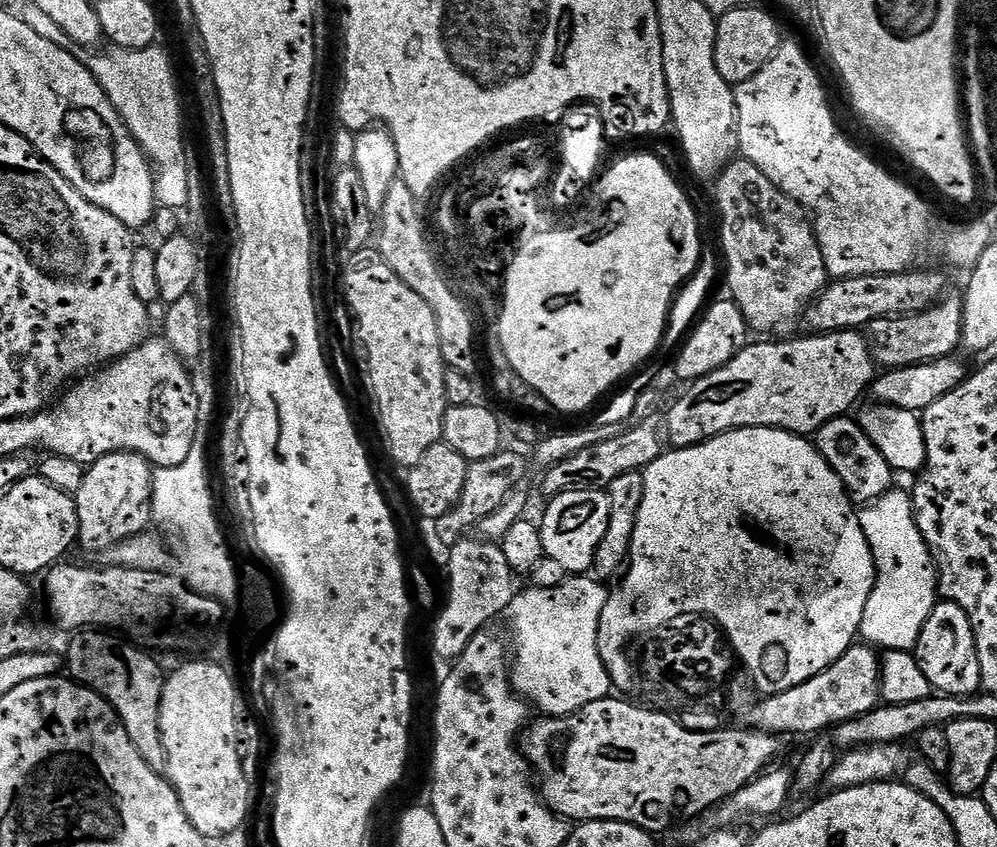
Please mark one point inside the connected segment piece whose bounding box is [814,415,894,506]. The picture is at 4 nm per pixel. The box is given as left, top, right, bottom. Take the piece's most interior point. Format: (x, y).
(867, 476)

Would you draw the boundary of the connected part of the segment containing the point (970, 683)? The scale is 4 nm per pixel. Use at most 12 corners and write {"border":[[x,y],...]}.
{"border":[[937,603],[914,655],[937,693],[981,691],[962,606]]}

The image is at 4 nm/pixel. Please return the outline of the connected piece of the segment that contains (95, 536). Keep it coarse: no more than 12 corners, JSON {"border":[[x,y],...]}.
{"border":[[137,452],[87,465],[78,544],[103,554],[153,523],[154,468]]}

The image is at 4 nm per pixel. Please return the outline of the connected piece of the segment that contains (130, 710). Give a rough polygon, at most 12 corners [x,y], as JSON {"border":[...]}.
{"border":[[84,630],[66,664],[126,726],[150,770],[166,769],[165,673],[145,649]]}

